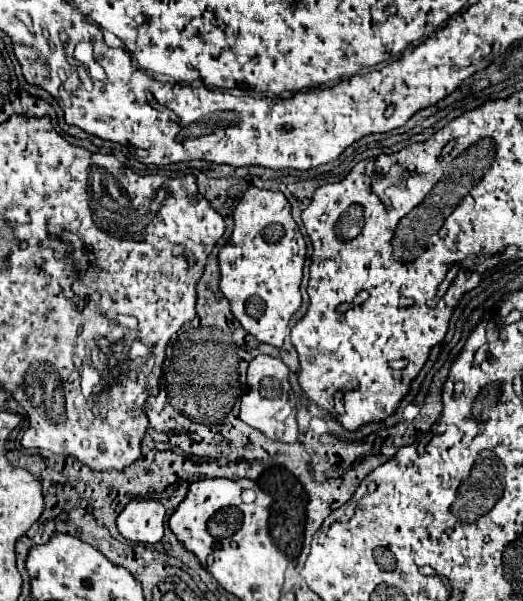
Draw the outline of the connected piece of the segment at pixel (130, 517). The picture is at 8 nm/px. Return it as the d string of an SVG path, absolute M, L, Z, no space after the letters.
M134 500L118 516L120 534L130 542L160 542L164 538L166 508L156 500Z

